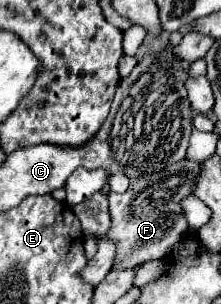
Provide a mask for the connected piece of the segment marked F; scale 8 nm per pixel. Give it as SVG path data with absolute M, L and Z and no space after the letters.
M185 158L169 164L169 168L163 168L161 172L143 176L123 194L111 192L107 196L113 224L107 238L117 240L117 260L113 260L113 270L127 270L149 260L169 256L173 244L179 242L187 230L187 220L179 202L191 194L199 172L201 164Z

